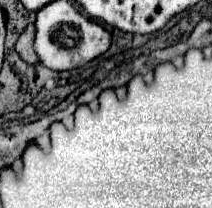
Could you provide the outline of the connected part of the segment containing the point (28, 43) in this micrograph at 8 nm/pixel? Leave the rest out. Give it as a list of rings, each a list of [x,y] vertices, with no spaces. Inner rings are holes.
[[[28,25],[26,29],[24,29],[24,33],[18,37],[18,41],[16,41],[16,51],[18,51],[18,55],[26,61],[26,63],[38,63],[38,55],[34,53],[34,25]]]

